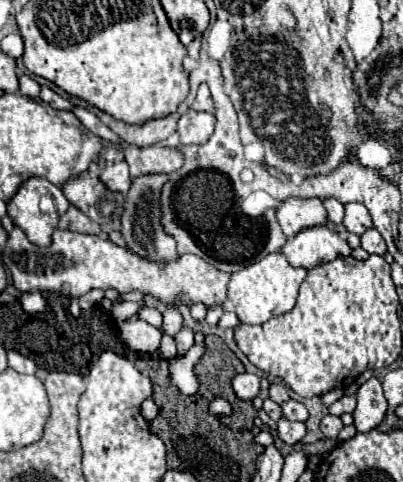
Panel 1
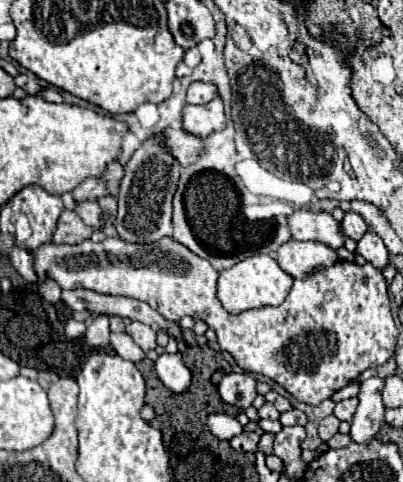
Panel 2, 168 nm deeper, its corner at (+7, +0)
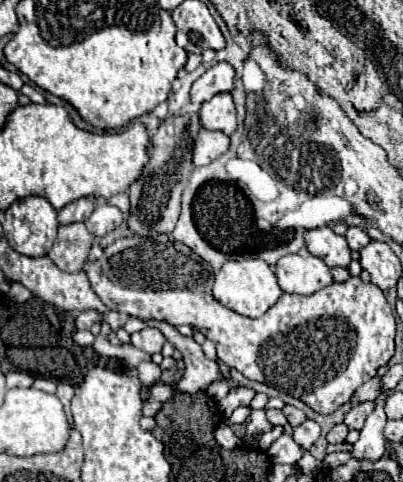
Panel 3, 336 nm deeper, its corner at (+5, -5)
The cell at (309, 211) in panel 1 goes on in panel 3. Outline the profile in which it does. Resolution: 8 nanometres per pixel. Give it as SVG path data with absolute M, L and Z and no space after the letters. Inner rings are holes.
M329 225L317 227L305 233L307 249L315 257L323 259L327 267L349 267L351 263L351 249L345 241L345 237L335 235Z

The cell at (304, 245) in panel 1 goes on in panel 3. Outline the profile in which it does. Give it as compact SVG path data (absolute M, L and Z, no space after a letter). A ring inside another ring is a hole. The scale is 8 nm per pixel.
M285 255L275 265L279 287L285 293L311 295L333 283L331 269L315 255Z

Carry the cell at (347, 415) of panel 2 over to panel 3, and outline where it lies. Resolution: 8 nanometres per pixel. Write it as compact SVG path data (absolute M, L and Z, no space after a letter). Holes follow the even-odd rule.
M359 403L345 415L345 425L349 429L363 429L367 415L375 409L375 403Z

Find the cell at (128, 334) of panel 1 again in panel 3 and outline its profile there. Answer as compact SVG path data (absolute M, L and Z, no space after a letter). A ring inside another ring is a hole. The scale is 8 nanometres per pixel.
M145 327L143 331L137 331L137 333L131 335L131 343L137 349L153 355L153 353L159 353L163 349L167 339L165 339L165 335L157 327Z

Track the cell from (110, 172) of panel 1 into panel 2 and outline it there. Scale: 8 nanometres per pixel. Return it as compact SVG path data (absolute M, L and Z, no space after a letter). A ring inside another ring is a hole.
M87 178L71 194L75 200L97 200L101 196L107 196L109 190L103 178Z

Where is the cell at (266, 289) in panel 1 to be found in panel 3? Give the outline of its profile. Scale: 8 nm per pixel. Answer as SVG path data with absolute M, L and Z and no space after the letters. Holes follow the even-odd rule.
M241 257L239 260L229 260L215 275L215 285L213 285L213 295L215 299L229 307L231 311L245 315L245 317L261 317L269 307L277 303L277 299L283 295L281 287L277 285L277 277L273 269L257 257Z

